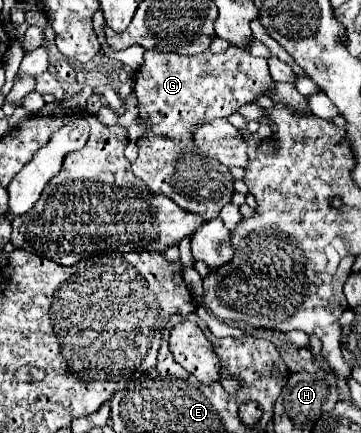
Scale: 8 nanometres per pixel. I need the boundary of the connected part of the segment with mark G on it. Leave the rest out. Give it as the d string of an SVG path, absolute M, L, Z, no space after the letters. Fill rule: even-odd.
M234 45L220 55L206 51L202 55L188 57L147 50L144 63L134 71L132 91L138 99L138 117L144 119L148 127L138 139L138 157L132 161L132 173L154 193L170 197L182 209L206 219L216 219L234 195L230 169L220 161L200 161L202 155L186 153L196 153L196 127L210 123L216 117L226 119L242 105L254 103L258 97L274 91L268 61Z

